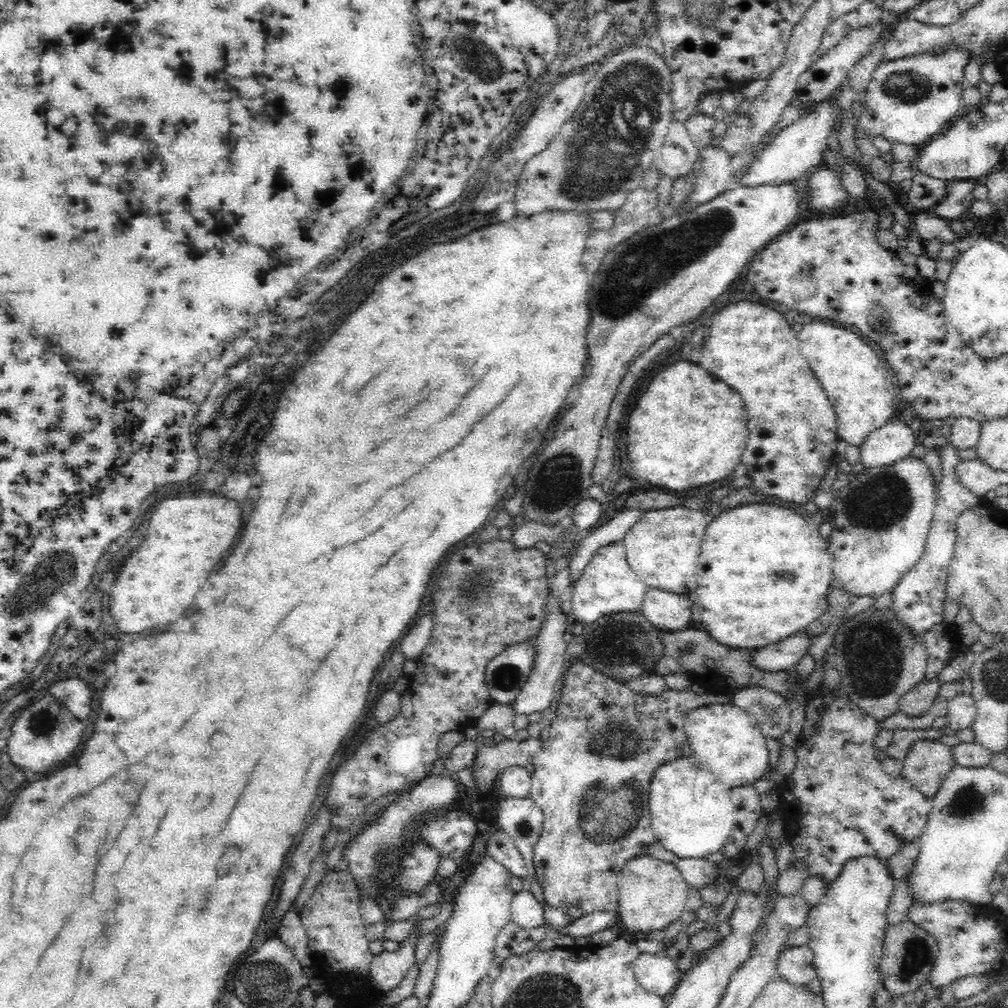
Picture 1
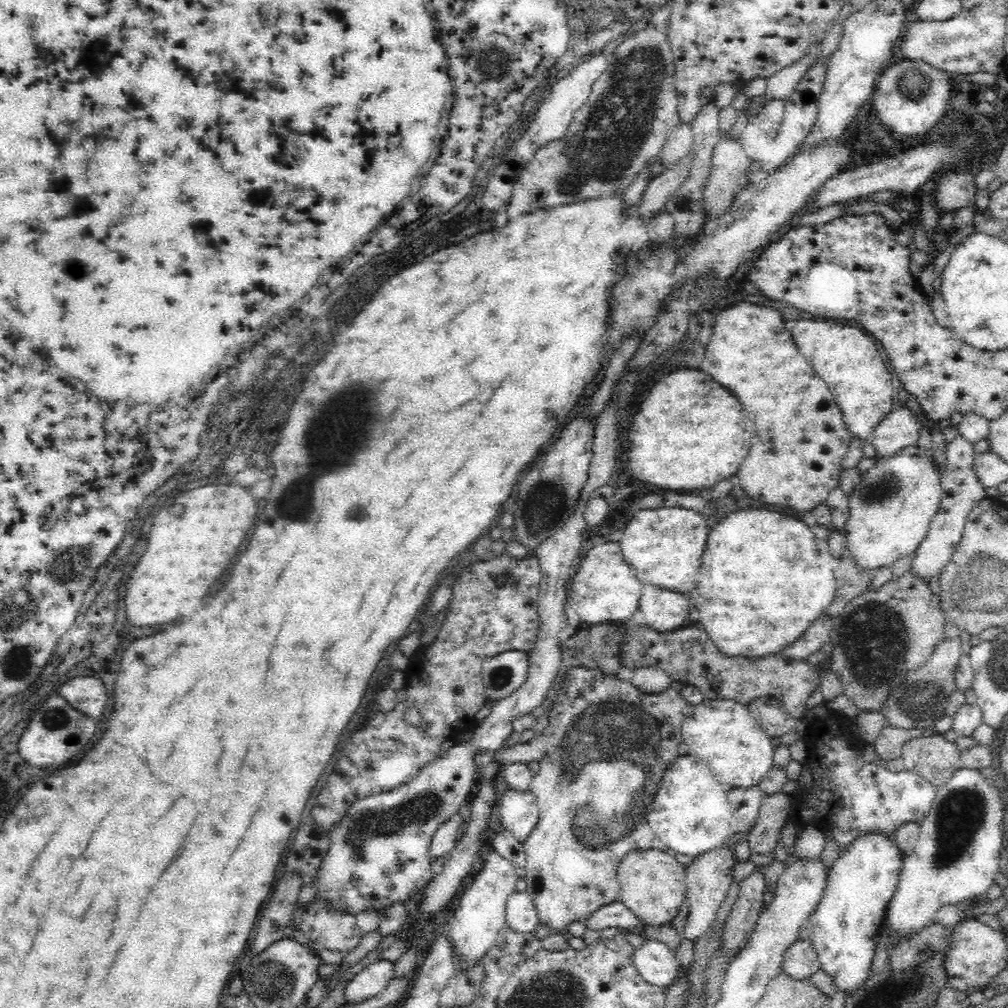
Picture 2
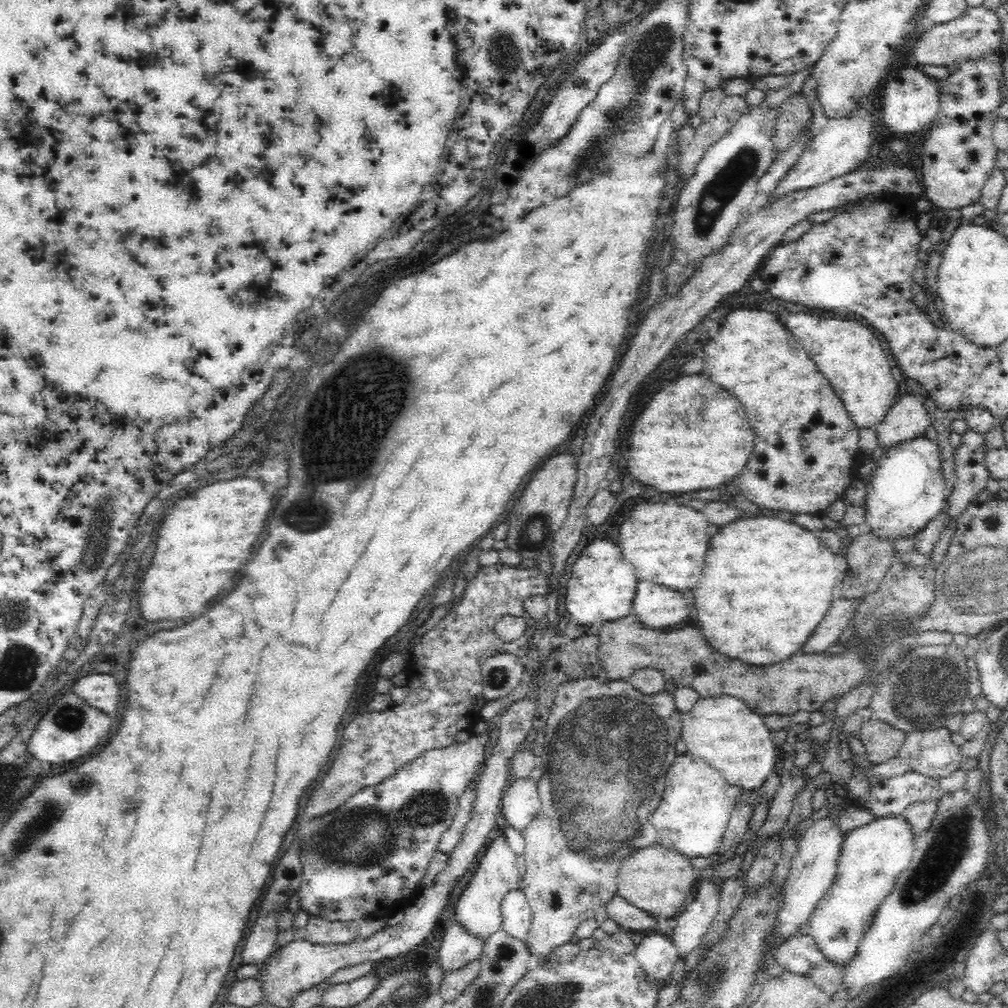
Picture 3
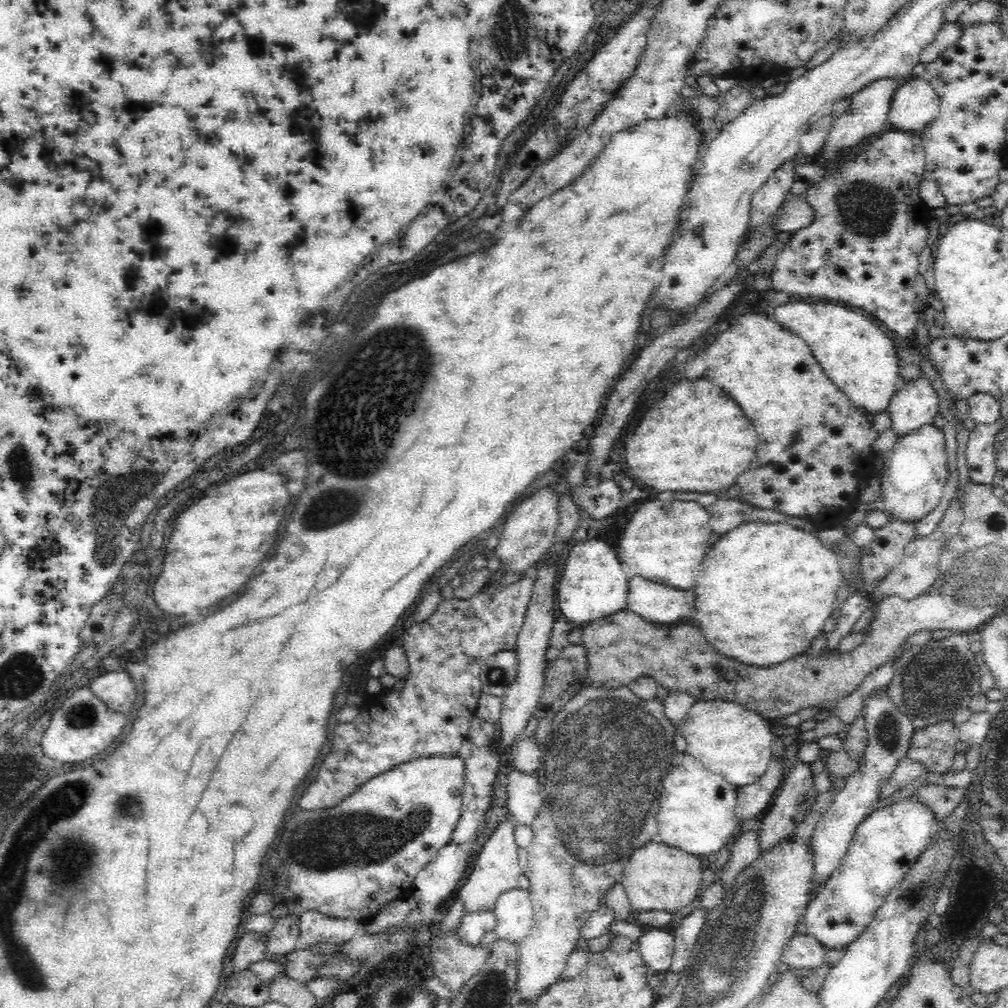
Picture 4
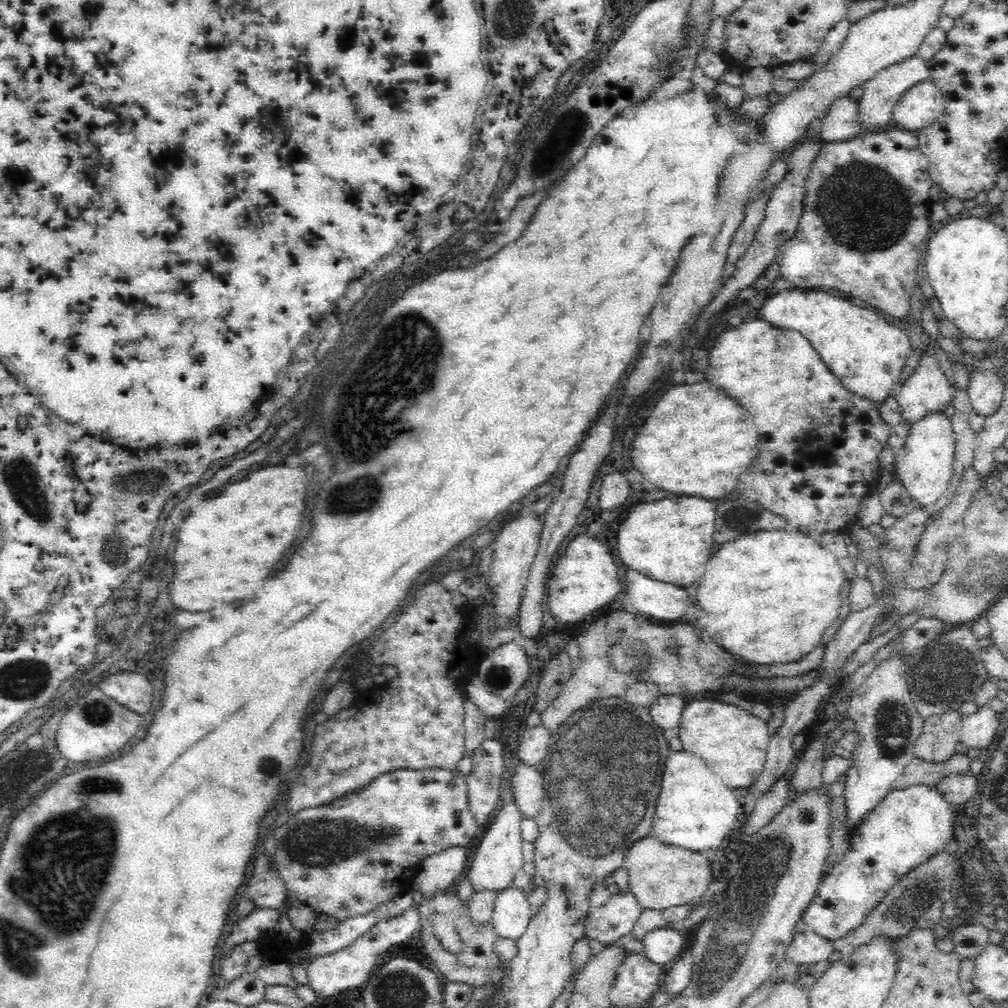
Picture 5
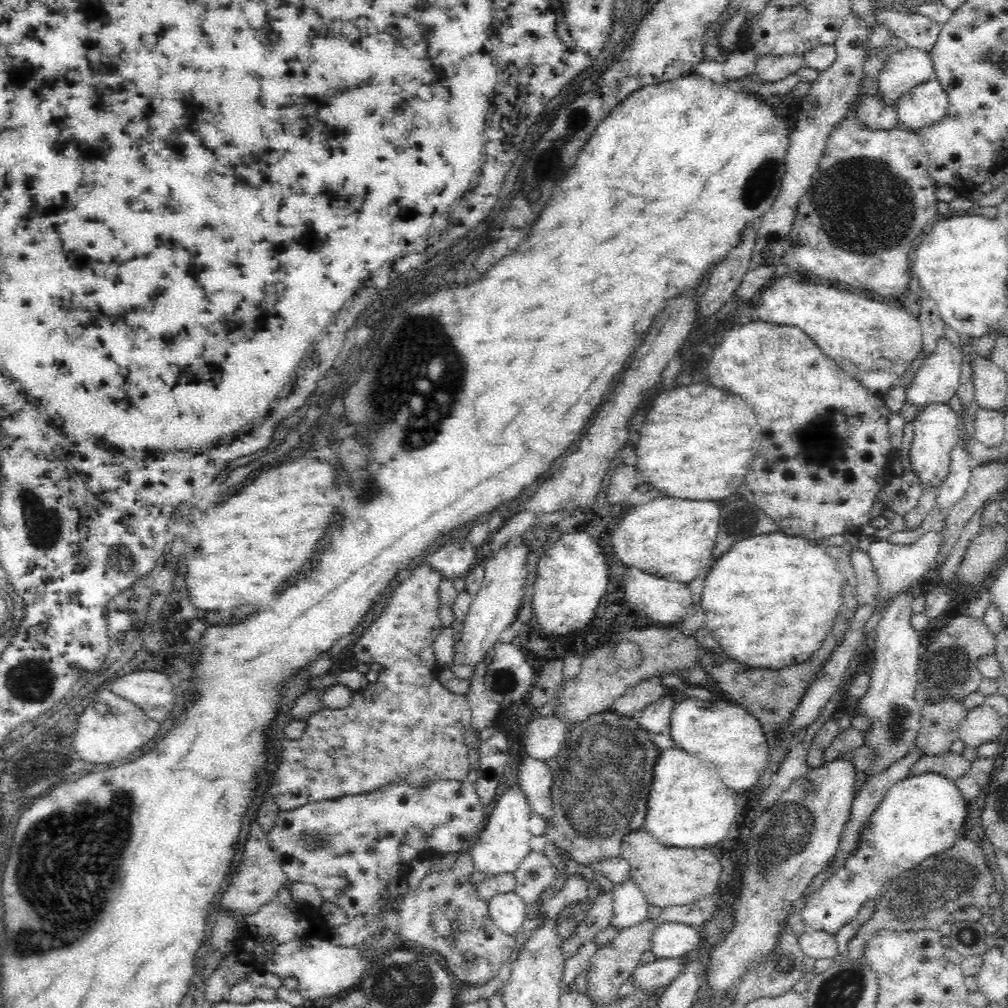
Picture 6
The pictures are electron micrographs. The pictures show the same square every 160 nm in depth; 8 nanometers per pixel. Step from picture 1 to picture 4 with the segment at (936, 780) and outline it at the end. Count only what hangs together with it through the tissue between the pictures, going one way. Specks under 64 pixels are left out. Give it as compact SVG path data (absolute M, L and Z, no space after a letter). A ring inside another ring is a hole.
M952 719L916 730L907 757L920 761L932 772L941 773L955 761L960 731Z

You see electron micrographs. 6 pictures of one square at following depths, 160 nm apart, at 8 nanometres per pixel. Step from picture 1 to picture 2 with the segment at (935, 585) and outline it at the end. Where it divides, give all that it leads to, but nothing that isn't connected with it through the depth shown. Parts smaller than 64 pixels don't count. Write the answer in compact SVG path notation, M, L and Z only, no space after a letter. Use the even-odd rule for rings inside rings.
M958 435L944 448L946 451L946 474L941 475L940 480L942 483L940 508L930 522L928 532L916 550L911 564L912 572L918 573L926 581L938 576L941 568L949 563L956 545L962 538L968 514L980 500L986 497L984 485L980 483L980 479L974 471L974 458L977 455L974 452L974 444L969 443L962 435Z

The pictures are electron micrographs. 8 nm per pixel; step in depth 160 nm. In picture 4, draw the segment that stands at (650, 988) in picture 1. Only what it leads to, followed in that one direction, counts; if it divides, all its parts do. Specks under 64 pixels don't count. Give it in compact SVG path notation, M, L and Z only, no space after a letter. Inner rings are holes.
M653 928L642 933L637 943L640 954L650 970L658 973L668 972L675 948L673 934Z

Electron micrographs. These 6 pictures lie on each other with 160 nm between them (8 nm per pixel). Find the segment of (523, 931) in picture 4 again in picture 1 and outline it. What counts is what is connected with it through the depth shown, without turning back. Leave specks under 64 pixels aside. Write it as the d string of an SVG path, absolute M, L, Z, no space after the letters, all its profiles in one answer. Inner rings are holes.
M523 889L511 900L511 921L524 930L538 928L544 924L542 904L530 891Z

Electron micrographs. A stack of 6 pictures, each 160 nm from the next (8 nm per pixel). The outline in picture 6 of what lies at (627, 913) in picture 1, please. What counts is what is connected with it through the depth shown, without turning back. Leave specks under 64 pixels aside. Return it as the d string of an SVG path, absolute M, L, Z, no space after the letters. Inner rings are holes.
M643 828L622 837L620 856L628 861L630 879L641 888L648 904L661 909L713 897L722 872L722 866L710 848L667 847L658 844Z

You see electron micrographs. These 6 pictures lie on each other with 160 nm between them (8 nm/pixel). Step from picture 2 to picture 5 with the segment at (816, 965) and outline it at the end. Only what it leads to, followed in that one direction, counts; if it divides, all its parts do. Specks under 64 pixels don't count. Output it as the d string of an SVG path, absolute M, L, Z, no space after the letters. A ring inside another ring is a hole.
M810 928L803 933L795 933L785 950L788 960L796 964L813 965L815 962L826 962L834 952L831 940L820 936Z

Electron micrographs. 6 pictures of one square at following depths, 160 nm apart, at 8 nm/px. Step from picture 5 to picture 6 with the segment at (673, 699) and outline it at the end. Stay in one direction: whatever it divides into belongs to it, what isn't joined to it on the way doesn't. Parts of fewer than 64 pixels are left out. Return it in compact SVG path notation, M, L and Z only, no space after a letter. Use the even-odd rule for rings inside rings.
M669 692L662 698L649 704L635 718L638 727L644 730L644 733L658 735L668 731L670 726L670 713L674 704L674 700Z

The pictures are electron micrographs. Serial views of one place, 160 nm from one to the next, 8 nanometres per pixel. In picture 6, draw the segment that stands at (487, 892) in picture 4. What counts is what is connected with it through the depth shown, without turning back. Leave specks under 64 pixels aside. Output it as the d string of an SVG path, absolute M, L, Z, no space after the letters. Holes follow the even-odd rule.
M520 787L508 788L493 804L494 810L488 816L488 823L471 850L474 867L486 877L515 872L520 861L531 851L530 836L533 835L528 827L532 809L526 793Z

